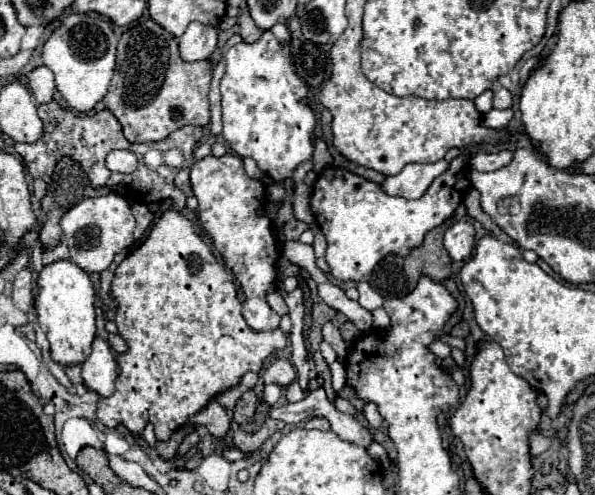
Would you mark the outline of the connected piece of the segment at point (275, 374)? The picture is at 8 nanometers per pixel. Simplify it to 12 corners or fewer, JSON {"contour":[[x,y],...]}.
{"contour":[[276,359],[268,365],[264,385],[276,383],[288,387],[296,379],[288,359]]}

